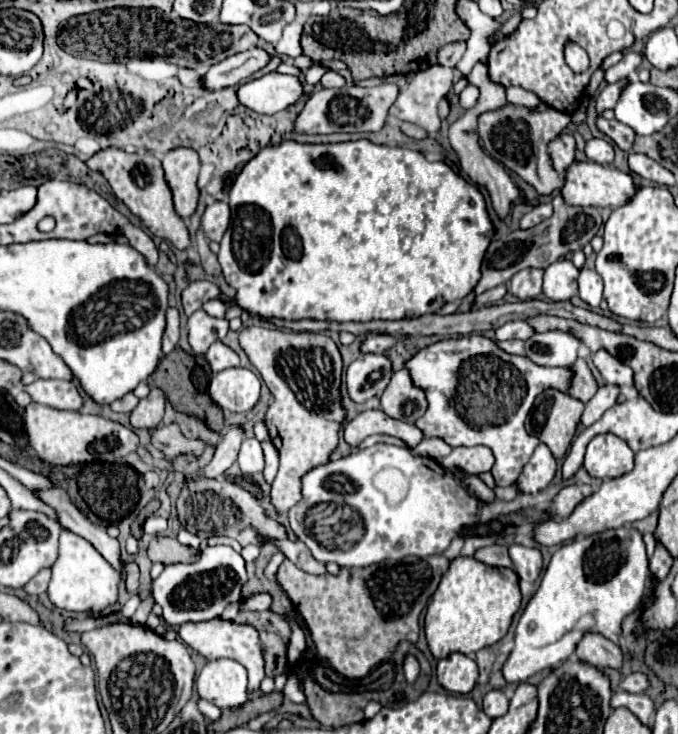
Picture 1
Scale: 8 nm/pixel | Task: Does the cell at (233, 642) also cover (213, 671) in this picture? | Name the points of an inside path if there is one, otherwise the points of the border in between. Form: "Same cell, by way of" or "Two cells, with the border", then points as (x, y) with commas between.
Two cells, with the border (204, 662), (219, 660), (220, 658), (231, 658), (237, 660), (248, 671), (248, 685), (250, 690)

